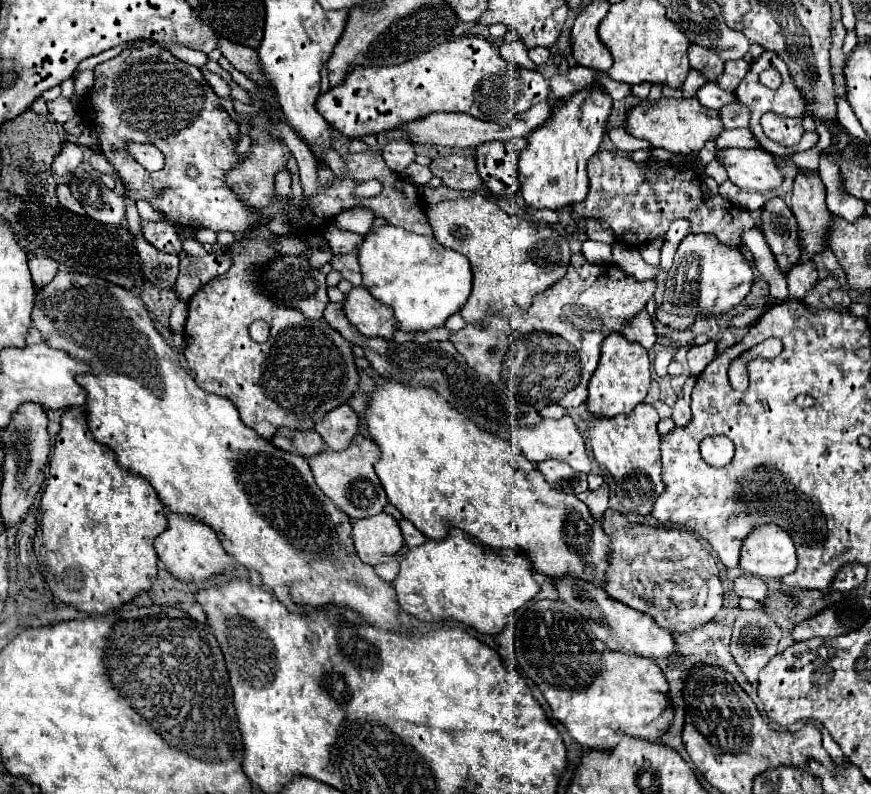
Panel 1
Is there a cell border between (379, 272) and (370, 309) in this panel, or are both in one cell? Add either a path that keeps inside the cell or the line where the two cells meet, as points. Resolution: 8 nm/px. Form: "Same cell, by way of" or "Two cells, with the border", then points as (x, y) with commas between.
Two cells, with the border (362, 286), (365, 286), (377, 301), (393, 310), (396, 322), (398, 323), (398, 329)

